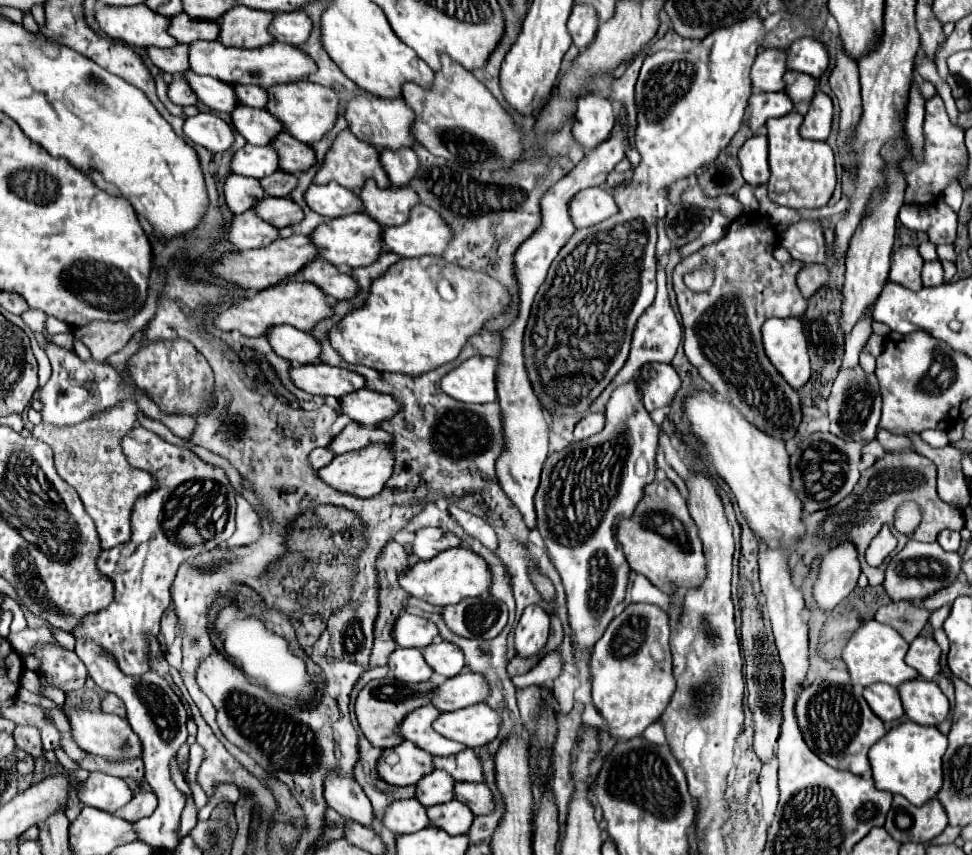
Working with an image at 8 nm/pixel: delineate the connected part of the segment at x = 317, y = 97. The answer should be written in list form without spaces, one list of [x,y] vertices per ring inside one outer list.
[[[294,81],[294,83],[272,85],[266,89],[266,93],[268,93],[266,111],[270,111],[282,123],[286,133],[290,133],[294,139],[302,143],[314,143],[322,139],[322,135],[330,131],[336,121],[338,97],[328,87],[320,87],[318,83],[310,81]]]

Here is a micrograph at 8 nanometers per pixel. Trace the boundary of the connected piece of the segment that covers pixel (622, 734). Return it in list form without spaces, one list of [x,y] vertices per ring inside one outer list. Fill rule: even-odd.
[[[632,603],[612,619],[602,639],[594,645],[588,671],[592,683],[592,703],[614,739],[632,739],[654,723],[670,703],[676,681],[672,675],[668,615],[656,605]],[[652,649],[662,649],[654,653]]]

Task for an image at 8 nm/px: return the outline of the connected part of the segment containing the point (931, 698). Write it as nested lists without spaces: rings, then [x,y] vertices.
[[[910,679],[898,687],[904,713],[920,725],[938,725],[948,715],[948,699],[936,681]]]

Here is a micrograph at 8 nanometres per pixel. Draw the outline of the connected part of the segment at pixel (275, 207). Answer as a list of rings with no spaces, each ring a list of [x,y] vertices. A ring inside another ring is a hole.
[[[264,197],[252,209],[256,215],[260,215],[260,219],[278,229],[294,225],[304,217],[302,209],[288,197]]]

